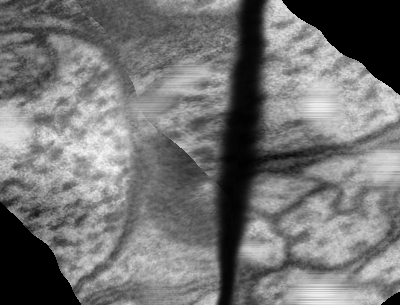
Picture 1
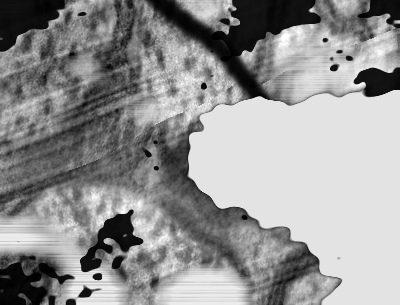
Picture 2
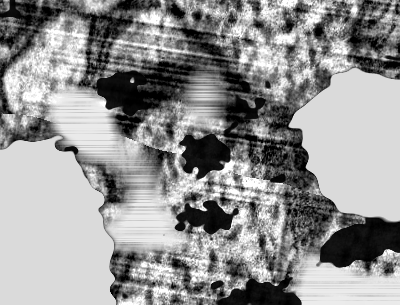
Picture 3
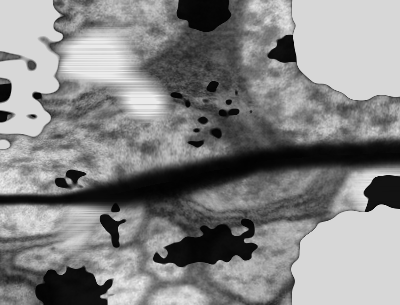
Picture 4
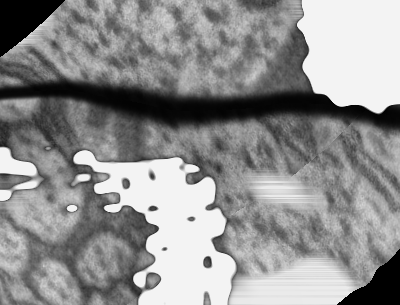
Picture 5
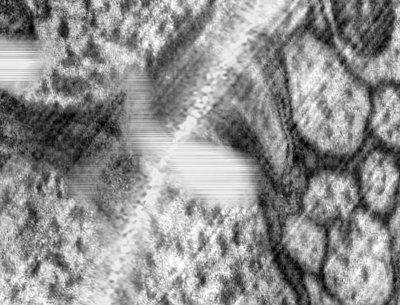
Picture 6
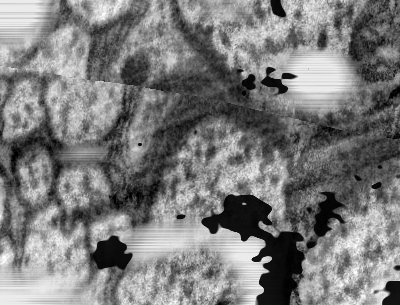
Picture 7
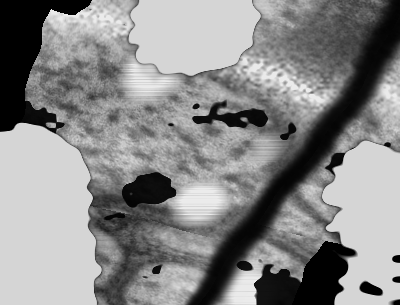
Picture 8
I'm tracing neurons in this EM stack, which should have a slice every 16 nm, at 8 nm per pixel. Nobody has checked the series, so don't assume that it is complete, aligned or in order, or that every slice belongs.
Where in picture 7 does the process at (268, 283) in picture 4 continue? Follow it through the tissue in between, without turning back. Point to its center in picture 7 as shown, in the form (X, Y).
(85, 100)

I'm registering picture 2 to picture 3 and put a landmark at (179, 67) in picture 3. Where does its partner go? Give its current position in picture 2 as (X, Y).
(236, 212)

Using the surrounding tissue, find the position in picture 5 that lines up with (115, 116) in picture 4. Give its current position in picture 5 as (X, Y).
(287, 168)

